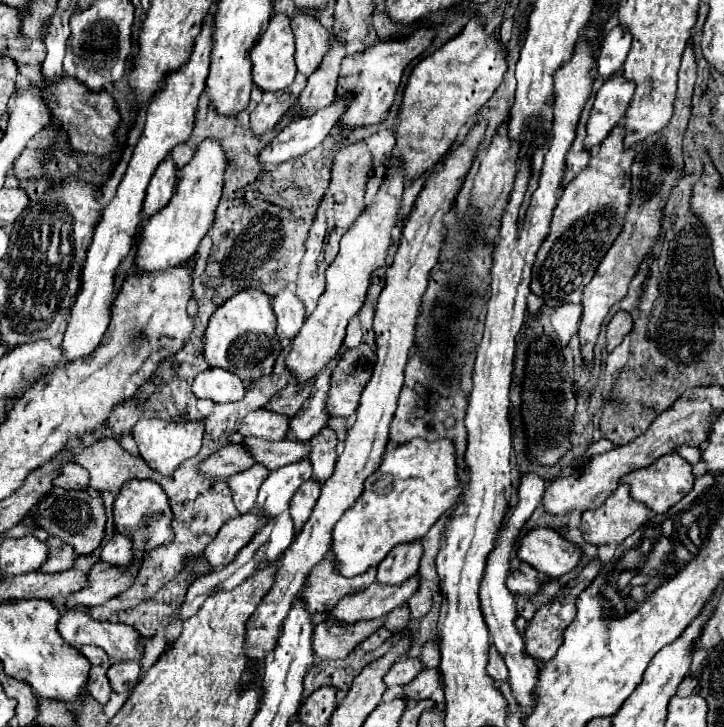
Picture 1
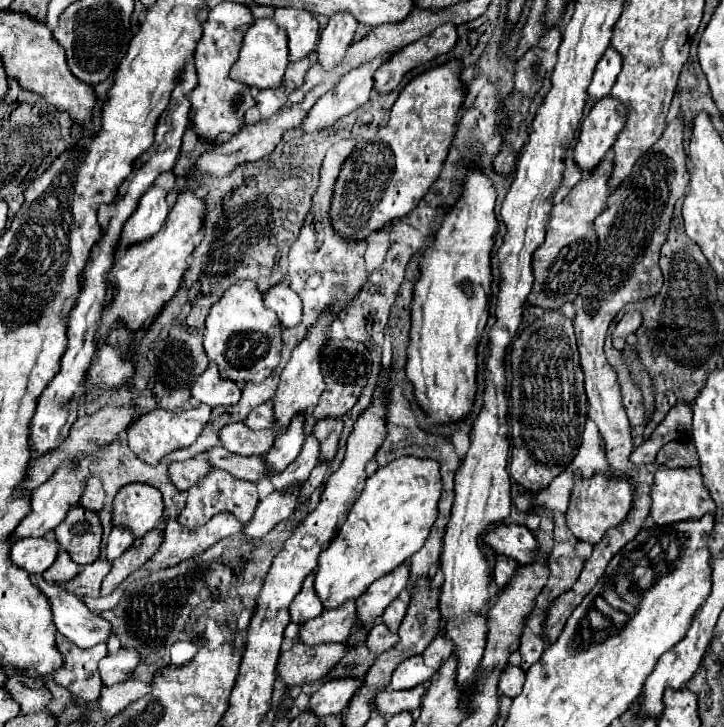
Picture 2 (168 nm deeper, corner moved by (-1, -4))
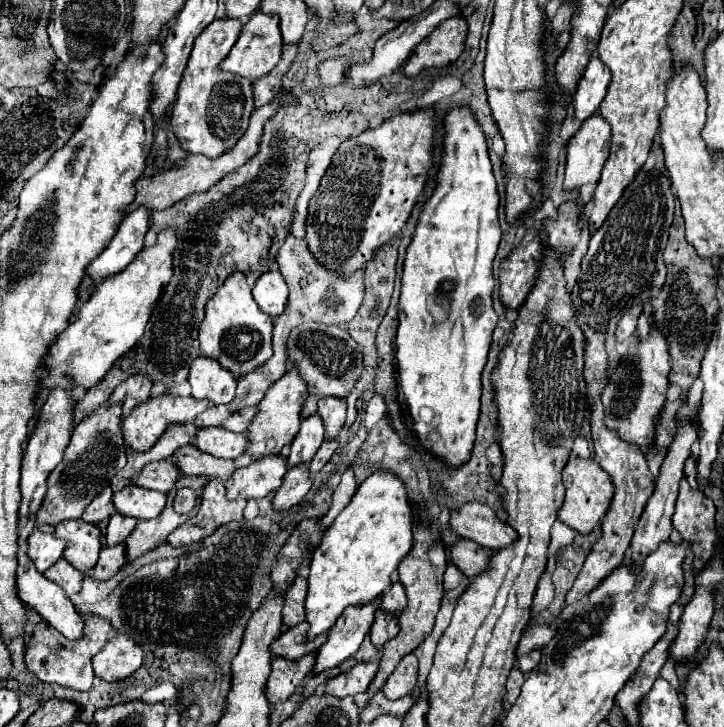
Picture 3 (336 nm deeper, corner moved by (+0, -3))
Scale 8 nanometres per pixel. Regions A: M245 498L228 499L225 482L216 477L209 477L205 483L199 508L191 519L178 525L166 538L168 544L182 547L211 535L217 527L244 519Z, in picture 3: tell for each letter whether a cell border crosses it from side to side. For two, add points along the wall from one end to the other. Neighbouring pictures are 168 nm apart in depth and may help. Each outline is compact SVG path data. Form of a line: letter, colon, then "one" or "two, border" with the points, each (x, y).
A: one

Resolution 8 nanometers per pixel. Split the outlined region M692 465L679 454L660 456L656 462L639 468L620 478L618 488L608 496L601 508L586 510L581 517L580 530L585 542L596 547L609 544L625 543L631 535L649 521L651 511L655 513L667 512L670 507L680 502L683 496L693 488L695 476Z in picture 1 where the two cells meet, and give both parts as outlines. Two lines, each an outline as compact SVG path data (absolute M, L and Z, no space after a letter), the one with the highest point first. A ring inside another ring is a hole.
M666 454L660 456L650 466L625 474L623 478L620 478L619 485L626 484L629 486L630 497L635 502L641 502L650 508L654 514L660 514L667 512L670 507L680 502L683 496L686 496L687 492L693 488L695 476L692 472L692 465L681 458L679 454Z
M626 484L618 485L618 488L608 496L601 508L586 510L581 517L580 530L585 542L595 545L596 547L606 546L609 544L625 543L625 540L631 535L635 535L638 529L646 525L649 521L651 509L641 502L635 502L630 497L629 486Z

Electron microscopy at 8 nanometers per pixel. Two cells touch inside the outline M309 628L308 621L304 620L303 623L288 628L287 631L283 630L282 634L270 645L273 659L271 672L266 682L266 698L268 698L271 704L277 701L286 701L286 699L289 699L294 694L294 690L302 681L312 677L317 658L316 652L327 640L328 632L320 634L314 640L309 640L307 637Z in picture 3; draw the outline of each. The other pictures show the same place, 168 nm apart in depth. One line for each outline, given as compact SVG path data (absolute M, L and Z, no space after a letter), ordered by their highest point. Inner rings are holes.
M304 620L303 623L288 628L287 631L283 630L282 634L270 645L273 656L300 659L308 653L317 652L318 648L327 640L328 632L320 634L314 640L309 640L307 637L309 628L308 621Z
M316 652L308 653L300 659L273 656L271 672L266 682L266 698L271 704L286 701L305 679L313 675Z

